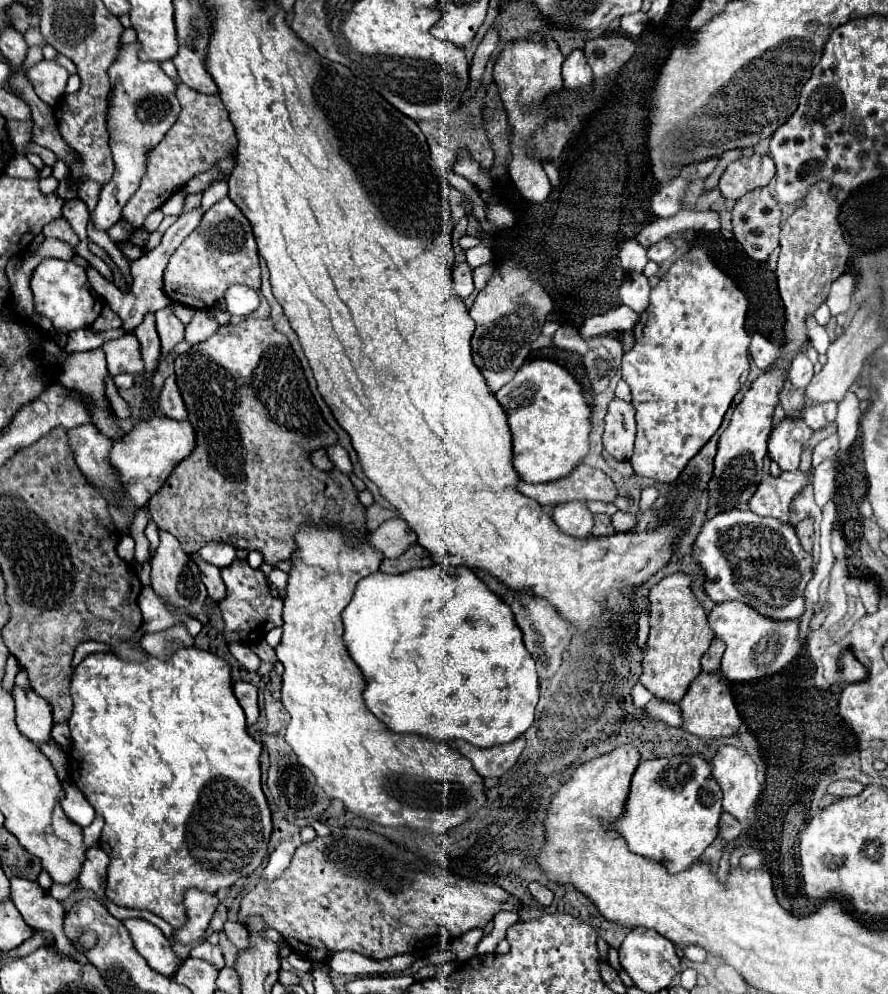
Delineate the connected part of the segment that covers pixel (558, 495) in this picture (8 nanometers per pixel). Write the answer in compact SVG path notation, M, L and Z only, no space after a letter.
M579 464L577 470L569 478L563 478L561 482L553 482L553 484L549 482L549 486L533 486L527 482L519 482L519 490L525 496L537 500L541 506L553 506L571 500L613 502L619 492L611 476L587 464Z

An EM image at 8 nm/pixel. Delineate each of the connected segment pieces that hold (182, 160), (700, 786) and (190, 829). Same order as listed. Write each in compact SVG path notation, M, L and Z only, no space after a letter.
M179 82L177 98L181 102L181 114L173 124L173 128L159 142L159 146L151 150L147 172L141 178L141 186L123 208L123 218L127 218L135 226L135 230L143 226L143 220L149 212L161 208L165 200L175 192L179 192L193 176L211 170L217 158L223 158L225 154L231 154L237 148L235 128L229 122L227 110L219 94L215 96L201 94L197 90L191 90L189 86L183 86L183 82Z
M677 754L667 758L653 758L639 764L633 774L631 794L627 798L627 806L623 816L611 826L615 828L631 852L641 852L651 860L657 860L667 866L669 872L679 872L697 862L703 850L717 838L719 832L719 816L721 816L721 788L717 780L711 776L711 764L701 754Z
M181 648L177 650L169 660L157 660L147 658L145 662L125 662L117 658L113 652L99 652L89 654L73 674L71 682L71 698L73 698L73 716L69 718L69 728L73 736L73 750L69 754L71 764L71 778L77 784L77 788L85 794L89 804L99 810L105 818L105 828L101 832L99 848L109 856L107 866L107 888L105 896L109 902L125 908L145 908L175 926L185 926L187 914L185 914L185 892L189 888L203 890L207 894L217 894L221 888L233 886L239 878L251 876L263 862L271 838L271 810L265 800L265 794L261 790L261 770L259 770L259 754L261 744L257 744L247 734L245 724L245 712L241 710L233 690L231 690L231 666L205 650L199 648Z

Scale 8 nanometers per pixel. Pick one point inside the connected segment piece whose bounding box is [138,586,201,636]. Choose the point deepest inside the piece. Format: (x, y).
(156, 617)

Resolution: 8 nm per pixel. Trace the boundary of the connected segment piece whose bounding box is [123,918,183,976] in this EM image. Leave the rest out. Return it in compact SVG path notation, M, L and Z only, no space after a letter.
M133 918L123 922L131 934L131 940L137 952L147 960L147 964L163 976L175 976L181 968L183 960L173 952L171 942L163 936L163 932L147 920Z

